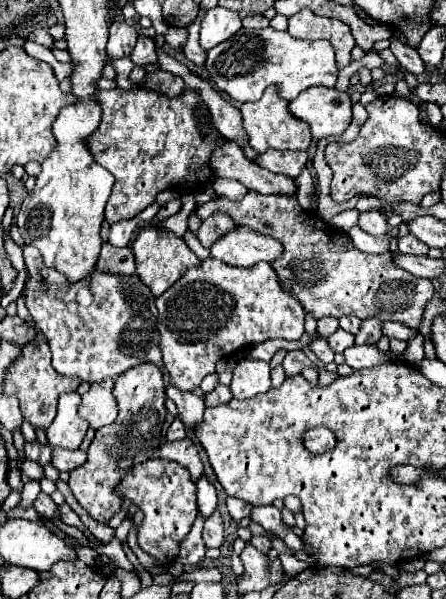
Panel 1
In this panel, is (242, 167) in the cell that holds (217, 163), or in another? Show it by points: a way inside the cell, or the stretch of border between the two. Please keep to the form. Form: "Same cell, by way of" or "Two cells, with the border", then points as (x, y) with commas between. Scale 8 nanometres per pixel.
Same cell, by way of (226, 168)

